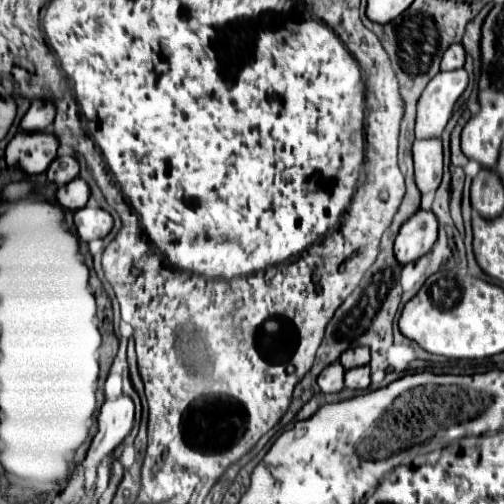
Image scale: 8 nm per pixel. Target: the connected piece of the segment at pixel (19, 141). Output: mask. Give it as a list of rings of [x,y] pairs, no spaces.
[[[17,133],[5,151],[7,167],[19,167],[27,175],[43,173],[57,155],[57,139],[51,133]]]

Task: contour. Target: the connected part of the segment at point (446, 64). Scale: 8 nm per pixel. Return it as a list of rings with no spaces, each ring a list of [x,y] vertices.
[[[455,43],[451,45],[443,59],[441,59],[441,71],[453,71],[453,69],[461,69],[465,65],[465,47],[461,43]]]

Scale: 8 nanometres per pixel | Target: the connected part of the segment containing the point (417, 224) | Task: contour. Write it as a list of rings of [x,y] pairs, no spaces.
[[[419,209],[413,213],[403,225],[395,239],[395,255],[397,259],[407,265],[411,261],[417,261],[423,253],[427,253],[435,239],[437,239],[437,217],[433,211]]]

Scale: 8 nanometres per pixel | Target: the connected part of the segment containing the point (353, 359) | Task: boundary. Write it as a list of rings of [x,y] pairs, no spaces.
[[[357,347],[357,349],[349,349],[341,355],[339,363],[345,367],[345,369],[355,369],[355,367],[361,367],[361,365],[367,365],[369,363],[369,349],[367,347]]]

